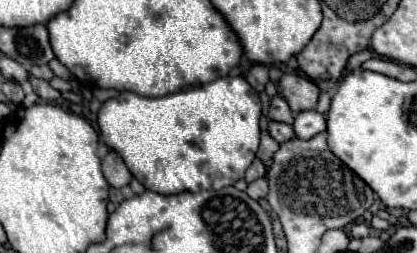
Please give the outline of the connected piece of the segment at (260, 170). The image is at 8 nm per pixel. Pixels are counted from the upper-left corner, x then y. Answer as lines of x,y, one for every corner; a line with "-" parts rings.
256,159
250,167
248,167
248,171
246,171
246,181
248,183
252,183
252,181
256,181
256,179
260,179
260,177
264,177
266,175
266,167
264,167
264,163
260,161
260,159

